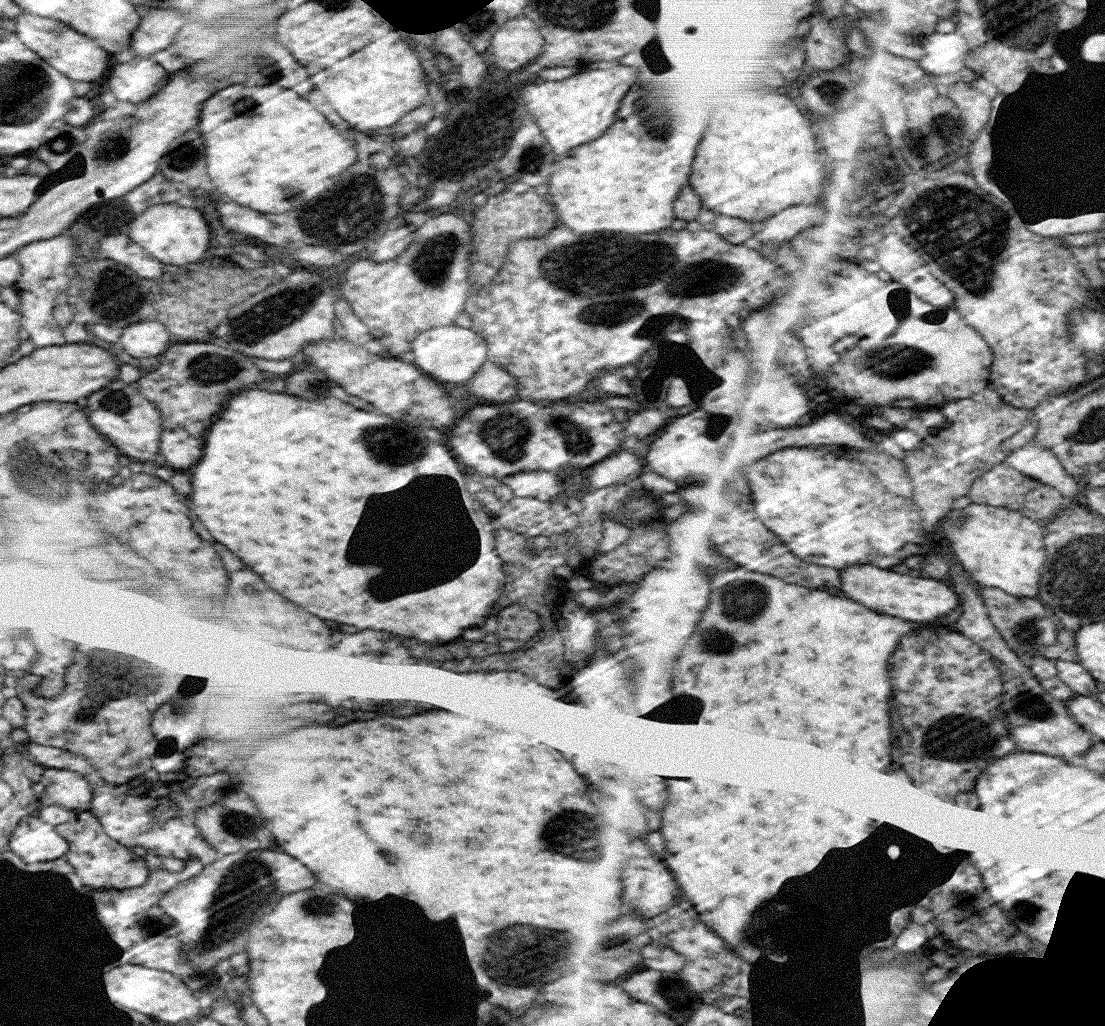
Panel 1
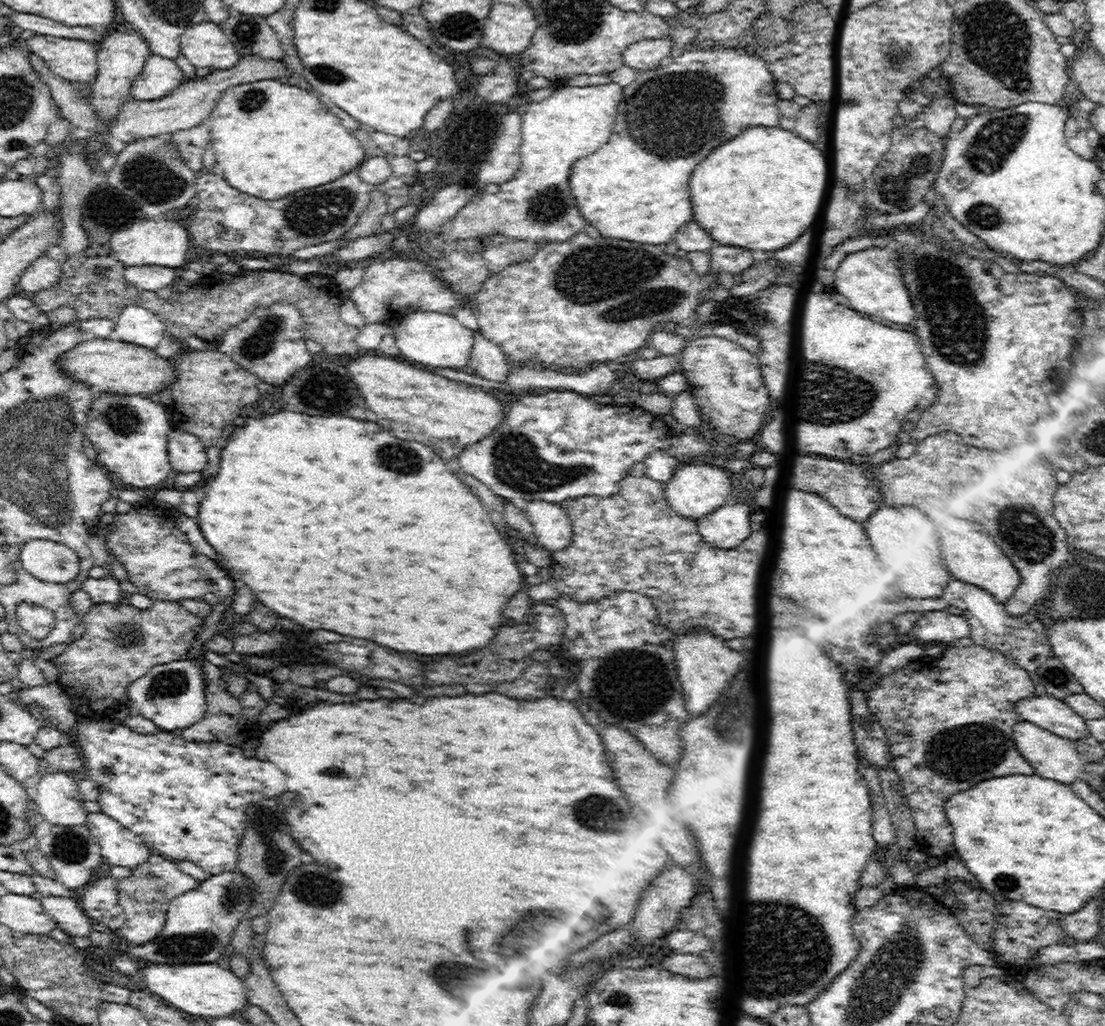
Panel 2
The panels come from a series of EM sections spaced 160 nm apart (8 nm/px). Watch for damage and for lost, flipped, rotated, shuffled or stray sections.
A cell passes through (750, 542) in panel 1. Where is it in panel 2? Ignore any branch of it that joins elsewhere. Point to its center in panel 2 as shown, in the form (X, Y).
(632, 542)

